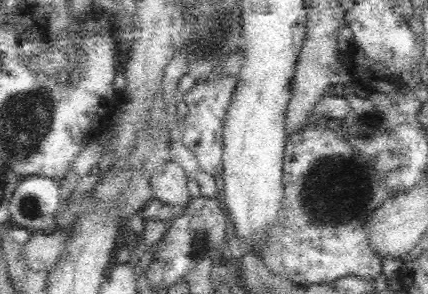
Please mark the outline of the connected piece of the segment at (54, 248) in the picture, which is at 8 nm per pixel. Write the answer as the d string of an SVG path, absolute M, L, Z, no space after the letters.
M61 228L56 229L51 232L51 234L45 234L41 231L32 232L29 240L23 244L22 253L29 268L33 269L35 272L51 270L51 267L57 264L61 252L63 252L63 247L65 246L67 237L67 229Z

